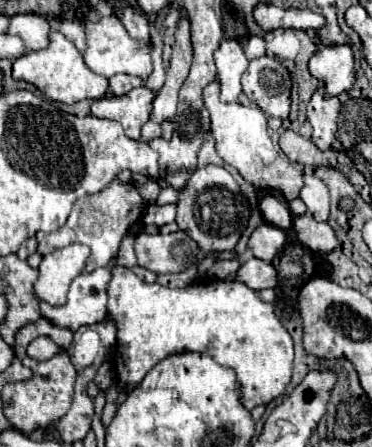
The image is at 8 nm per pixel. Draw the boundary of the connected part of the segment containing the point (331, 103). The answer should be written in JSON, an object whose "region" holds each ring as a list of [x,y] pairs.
{"region":[[[319,83],[307,107],[307,121],[313,127],[313,143],[325,151],[337,139],[337,115],[339,115],[339,99],[325,97],[325,85]]]}

